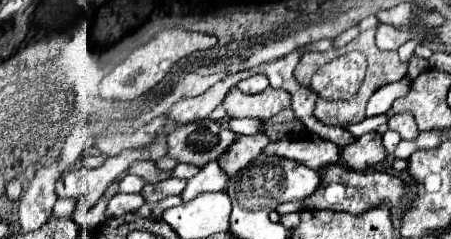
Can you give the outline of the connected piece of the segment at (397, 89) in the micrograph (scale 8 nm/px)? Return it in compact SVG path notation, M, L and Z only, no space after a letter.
M408 78L382 86L382 88L376 90L374 96L368 100L366 116L370 118L370 116L378 116L378 114L388 114L390 108L392 108L392 102L394 102L396 98L400 98L400 96L406 96L408 90L410 90L410 80L408 80Z

